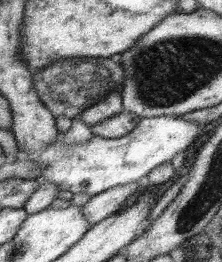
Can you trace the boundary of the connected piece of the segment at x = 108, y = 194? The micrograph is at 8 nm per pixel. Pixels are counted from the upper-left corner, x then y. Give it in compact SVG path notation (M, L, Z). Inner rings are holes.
M133 182L117 188L107 189L106 192L97 196L90 196L87 203L83 205L83 216L88 219L88 224L92 227L97 223L115 215L127 207L127 201L131 195L139 193L141 183Z

